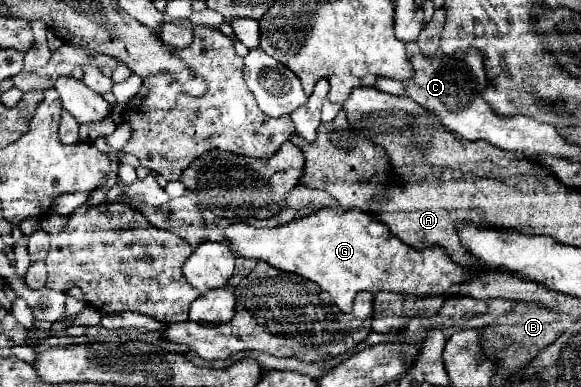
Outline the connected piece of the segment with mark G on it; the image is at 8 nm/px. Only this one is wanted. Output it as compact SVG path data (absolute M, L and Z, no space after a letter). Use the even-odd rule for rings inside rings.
M325 207L277 227L255 227L247 221L235 221L223 227L223 233L231 241L231 249L241 257L265 261L271 267L315 281L343 313L351 311L357 291L395 291L433 297L445 295L451 285L465 279L463 267L453 263L443 247L415 249L391 235L385 223L371 219L361 209L343 211Z

